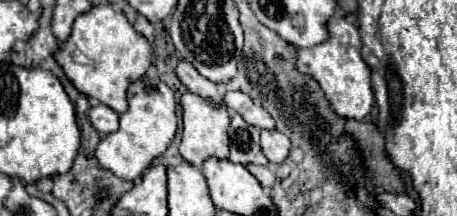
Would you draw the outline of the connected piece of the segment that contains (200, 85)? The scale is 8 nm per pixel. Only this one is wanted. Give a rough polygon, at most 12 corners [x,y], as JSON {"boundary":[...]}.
{"boundary":[[188,61],[174,71],[188,91],[222,103],[218,85],[204,79]]}

